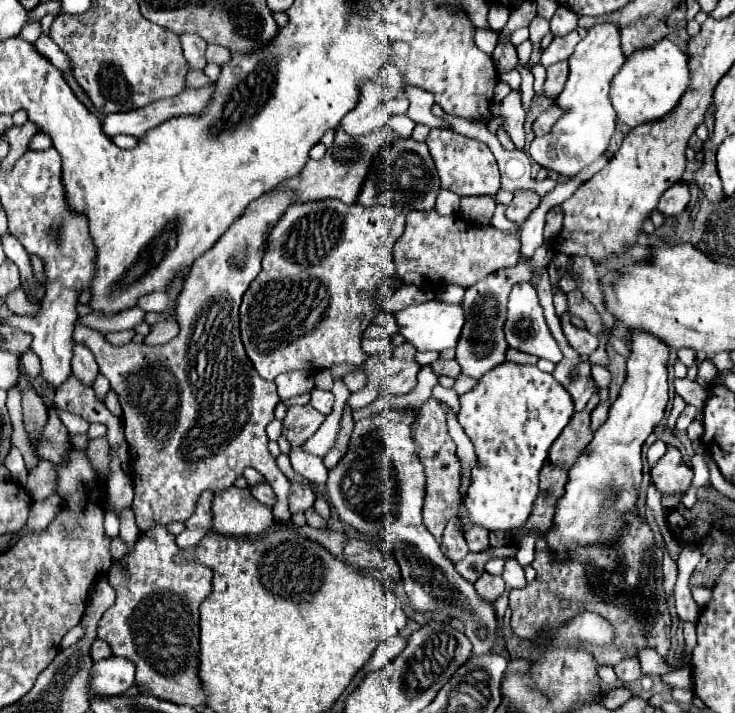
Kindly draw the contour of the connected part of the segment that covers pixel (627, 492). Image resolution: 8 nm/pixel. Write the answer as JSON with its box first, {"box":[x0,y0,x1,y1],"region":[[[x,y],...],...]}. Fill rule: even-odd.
{"box":[546,329,668,561],"region":[[[632,329],[630,359],[626,363],[626,381],[618,399],[610,407],[610,415],[596,431],[592,443],[570,469],[564,497],[556,505],[554,527],[546,533],[546,541],[556,549],[554,559],[564,561],[566,551],[578,545],[612,541],[618,537],[624,511],[636,511],[636,491],[642,481],[642,445],[654,427],[662,421],[668,405],[668,345],[652,333]]]}

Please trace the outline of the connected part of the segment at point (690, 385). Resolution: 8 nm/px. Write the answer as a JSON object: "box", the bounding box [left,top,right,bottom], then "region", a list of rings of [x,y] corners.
{"box":[674,379,708,409],"region":[[[676,379],[674,387],[676,387],[676,395],[680,395],[688,405],[694,405],[698,409],[704,407],[706,397],[708,397],[704,387],[700,387],[698,383],[694,383],[690,379]]]}

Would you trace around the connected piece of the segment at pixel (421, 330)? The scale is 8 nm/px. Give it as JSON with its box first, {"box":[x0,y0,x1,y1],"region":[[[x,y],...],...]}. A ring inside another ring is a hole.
{"box":[396,301,466,351],"region":[[[426,301],[426,303],[418,303],[418,305],[410,305],[406,309],[402,309],[400,313],[396,313],[398,319],[398,327],[400,327],[400,335],[416,347],[416,351],[446,351],[450,347],[456,347],[458,337],[462,333],[466,315],[462,305],[450,305],[444,301]]]}

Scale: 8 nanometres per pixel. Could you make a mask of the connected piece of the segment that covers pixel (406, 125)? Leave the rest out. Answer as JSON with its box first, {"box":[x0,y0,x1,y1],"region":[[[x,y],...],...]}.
{"box":[390,115,416,137],"region":[[[392,115],[390,117],[390,127],[398,137],[410,137],[414,125],[416,123],[408,115]]]}

